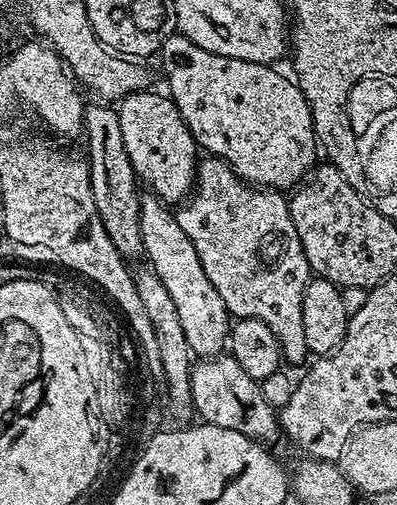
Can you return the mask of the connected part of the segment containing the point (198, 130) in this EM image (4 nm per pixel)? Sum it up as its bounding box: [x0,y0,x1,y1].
[161,34,316,190]

